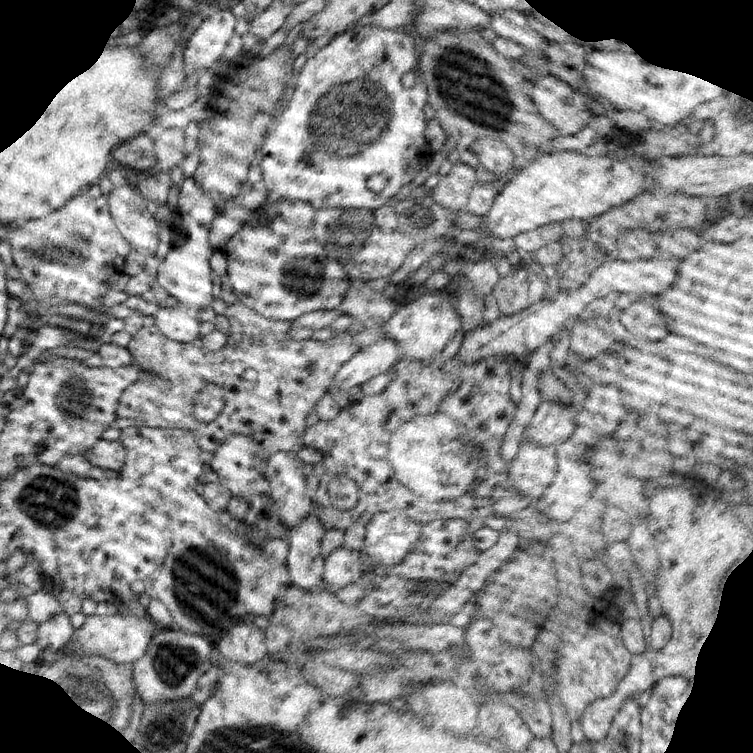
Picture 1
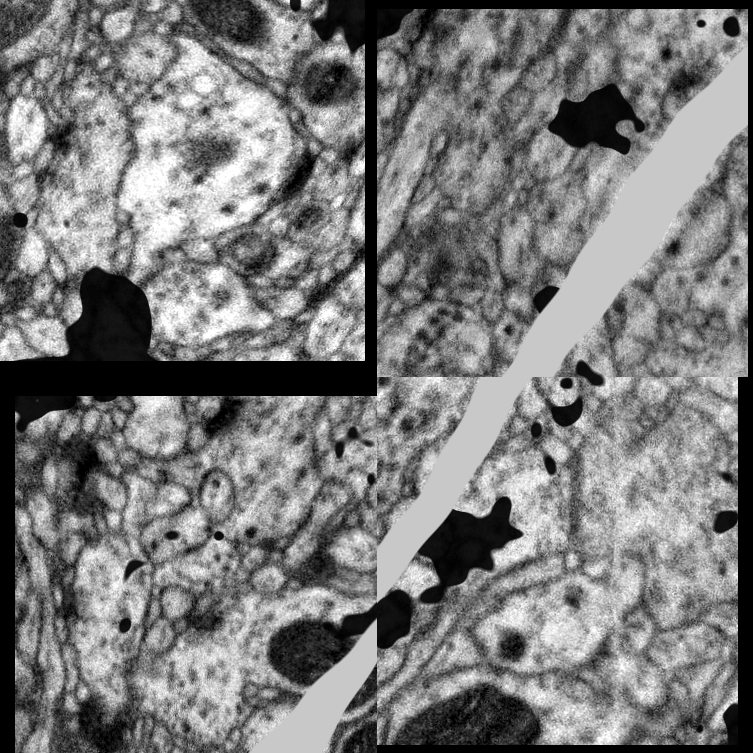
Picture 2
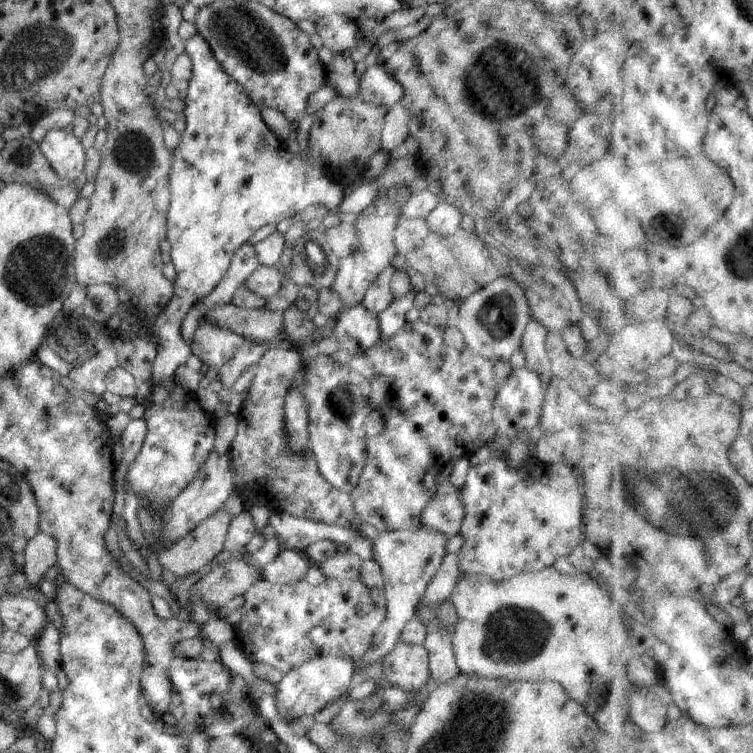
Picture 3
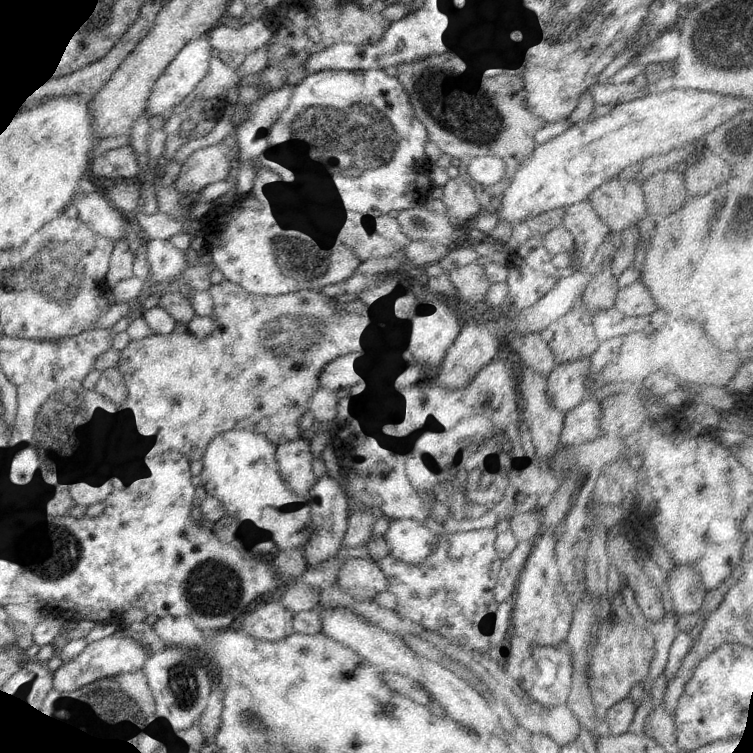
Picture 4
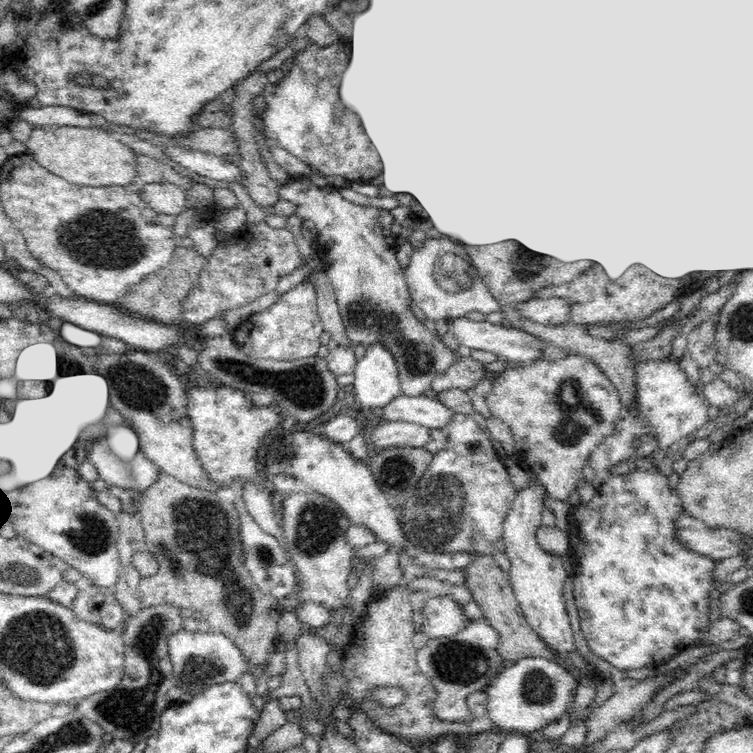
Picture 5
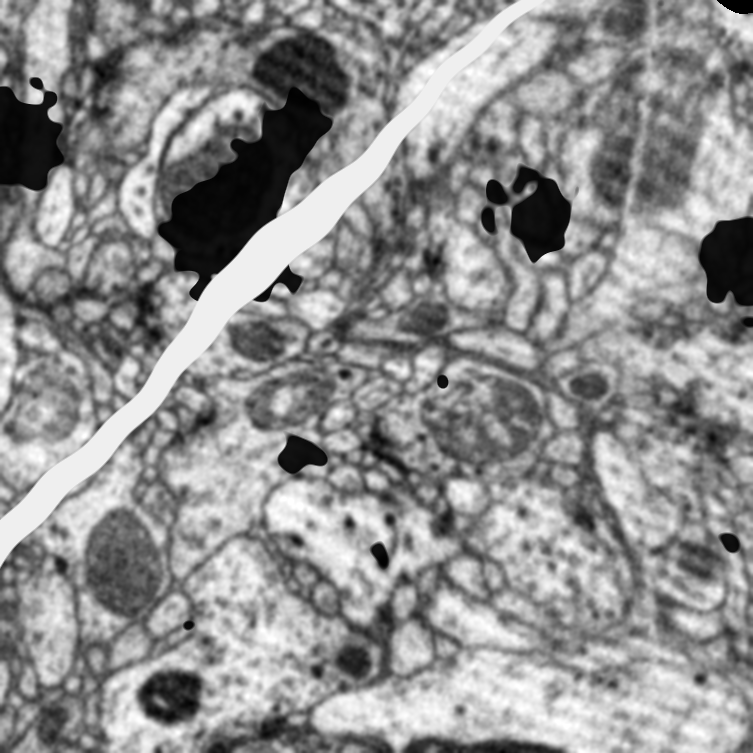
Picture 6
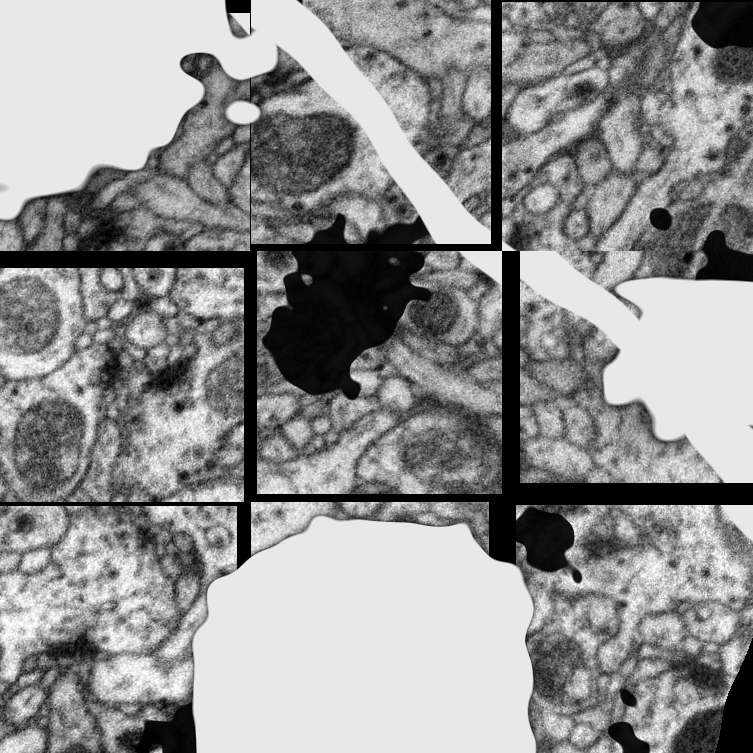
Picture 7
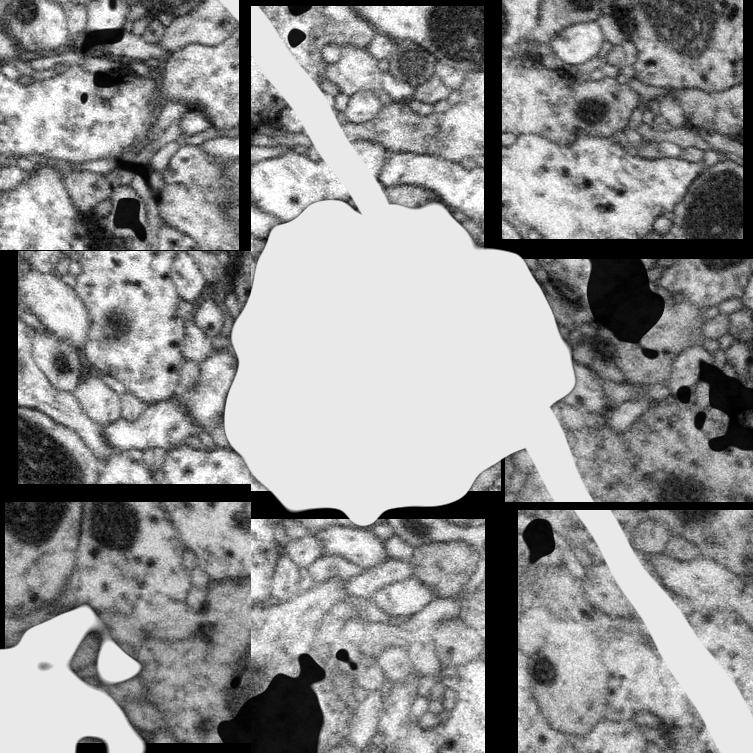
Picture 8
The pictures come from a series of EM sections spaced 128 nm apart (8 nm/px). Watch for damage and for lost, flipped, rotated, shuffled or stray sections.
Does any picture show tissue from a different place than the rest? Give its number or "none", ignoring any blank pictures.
5

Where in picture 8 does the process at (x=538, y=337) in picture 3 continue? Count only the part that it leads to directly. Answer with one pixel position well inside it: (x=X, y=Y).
(x=327, y=567)

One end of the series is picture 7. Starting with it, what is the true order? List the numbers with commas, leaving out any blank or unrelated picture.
7, 6, 4, 1, 2, 8, 3

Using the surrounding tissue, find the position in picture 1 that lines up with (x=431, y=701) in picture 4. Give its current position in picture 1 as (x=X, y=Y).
(x=389, y=694)

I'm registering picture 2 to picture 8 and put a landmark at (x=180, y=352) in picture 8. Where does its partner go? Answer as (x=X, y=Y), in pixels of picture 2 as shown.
(x=345, y=596)

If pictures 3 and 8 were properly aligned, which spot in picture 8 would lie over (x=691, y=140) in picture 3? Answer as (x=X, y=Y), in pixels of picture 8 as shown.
(x=625, y=699)

